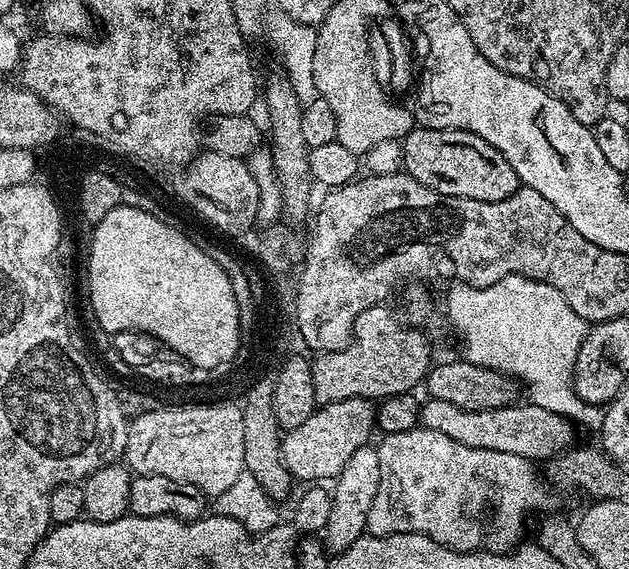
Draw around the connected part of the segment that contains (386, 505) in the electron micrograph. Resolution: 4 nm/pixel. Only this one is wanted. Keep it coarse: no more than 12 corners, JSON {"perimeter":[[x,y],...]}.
{"perimeter":[[423,427],[379,439],[367,532],[511,553],[533,462]]}

